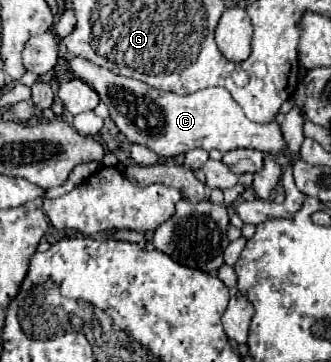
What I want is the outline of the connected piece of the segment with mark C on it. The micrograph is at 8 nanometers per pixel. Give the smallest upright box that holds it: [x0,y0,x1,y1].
[69,58,287,158]

